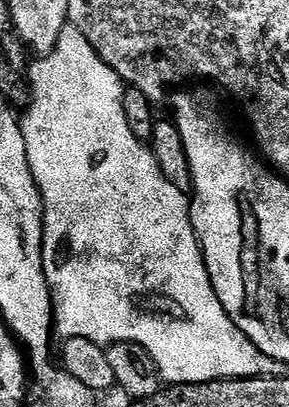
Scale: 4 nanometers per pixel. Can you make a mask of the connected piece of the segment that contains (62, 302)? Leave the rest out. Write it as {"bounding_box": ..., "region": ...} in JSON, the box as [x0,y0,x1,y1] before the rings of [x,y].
{"bounding_box":[21,25,273,385],"region":[[[68,25],[61,29],[61,37],[57,37],[57,45],[47,55],[38,56],[30,64],[29,78],[31,81],[31,102],[25,108],[21,126],[25,137],[25,149],[29,157],[29,169],[39,186],[39,192],[43,198],[43,268],[47,284],[51,290],[51,305],[53,308],[53,327],[60,340],[73,337],[85,337],[85,341],[93,341],[101,348],[112,347],[115,343],[136,343],[141,345],[153,357],[153,361],[159,370],[160,380],[167,385],[180,383],[212,383],[222,379],[256,379],[257,376],[270,372],[273,360],[267,355],[262,355],[237,329],[237,325],[225,313],[221,301],[211,284],[211,278],[207,272],[207,266],[203,260],[203,249],[199,245],[199,238],[193,229],[191,220],[191,205],[189,195],[177,189],[165,177],[161,165],[152,148],[146,142],[139,140],[129,129],[126,121],[125,108],[122,105],[125,84],[119,78],[119,74],[85,41],[81,29]]]}

